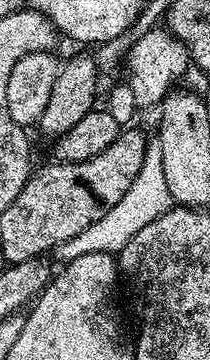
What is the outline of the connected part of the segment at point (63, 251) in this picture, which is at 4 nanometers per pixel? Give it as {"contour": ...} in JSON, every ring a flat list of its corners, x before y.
{"contour":[[156,145,147,146,140,173,136,173,136,181,132,181,128,193,124,193,124,197,120,197,120,201,116,201,116,205,112,205,112,209,108,209,104,217,100,217,100,221,92,221,87,227,80,229,80,233,56,245,52,252,53,258,58,258,59,264,65,265,76,261,76,257,82,257,84,253,117,253,124,245,128,245,128,241,132,241,132,237,136,237,136,233,140,233,140,229,144,229,144,225,152,225,152,221,169,211,171,206,168,181,164,181,162,154]]}

